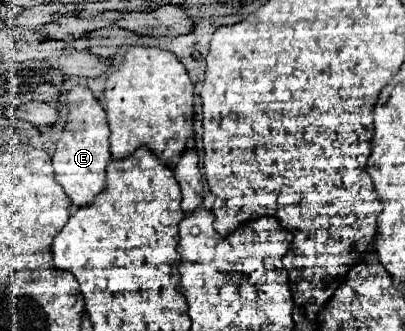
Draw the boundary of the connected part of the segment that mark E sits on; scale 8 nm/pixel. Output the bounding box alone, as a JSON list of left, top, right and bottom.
[53,86,111,208]

